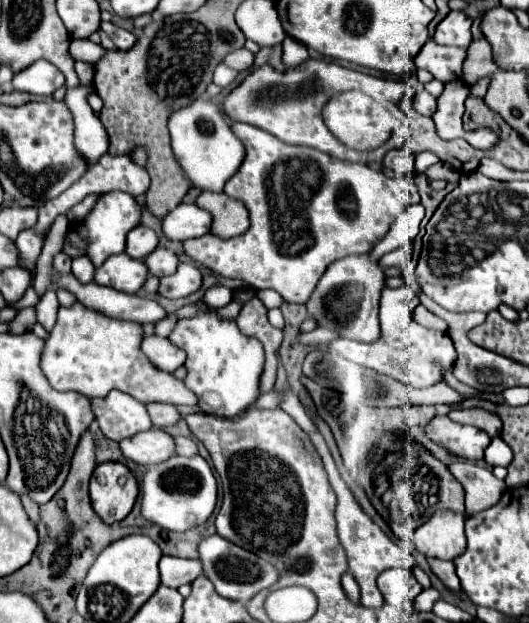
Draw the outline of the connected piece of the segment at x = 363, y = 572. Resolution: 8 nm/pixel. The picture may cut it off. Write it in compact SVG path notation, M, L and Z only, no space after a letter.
M282 389L282 391L276 391L276 393L280 395L280 409L286 411L288 415L292 415L292 417L296 419L296 423L310 435L310 439L312 439L312 443L314 443L318 455L322 457L322 463L324 463L324 469L326 469L326 473L328 473L330 485L332 485L332 489L334 489L336 495L338 495L338 507L336 507L338 539L340 539L340 543L342 543L342 547L344 547L344 551L346 551L346 555L348 555L350 571L354 573L354 577L356 577L356 581L358 581L358 585L360 585L360 591L362 591L362 599L360 599L360 601L362 601L362 605L366 605L366 607L380 607L380 605L384 603L384 599L382 599L382 595L380 595L380 591L378 591L378 587L376 587L378 575L380 575L382 571L386 571L386 569L392 567L411 569L416 565L414 555L412 555L410 551L404 551L402 547L398 547L398 545L362 511L362 507L356 503L352 491L346 487L346 483L342 481L342 477L340 477L336 465L334 465L334 459L332 459L332 455L330 455L330 451L328 451L326 443L324 443L324 437L320 435L320 431L316 429L316 425L312 423L312 419L306 415L306 411L304 411L302 403L298 401L296 393L294 393L292 389Z

